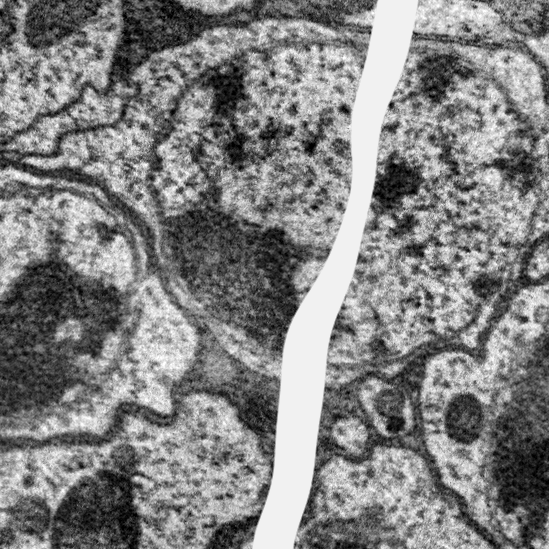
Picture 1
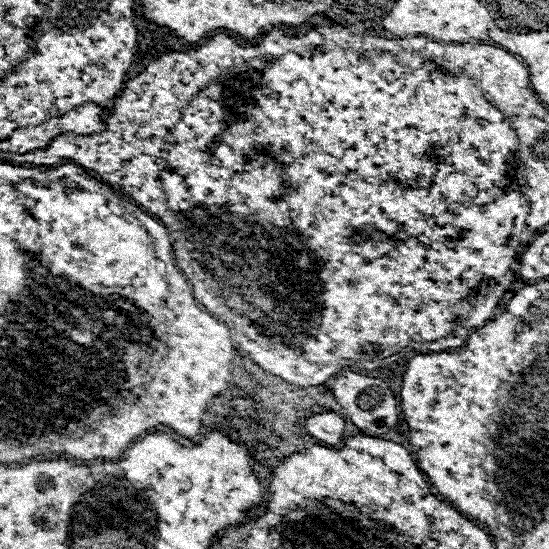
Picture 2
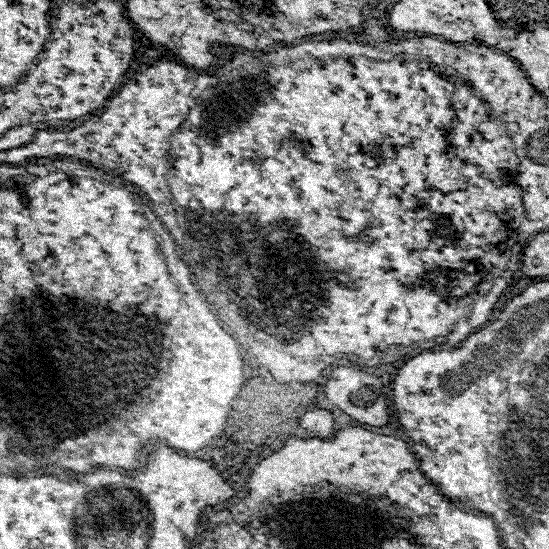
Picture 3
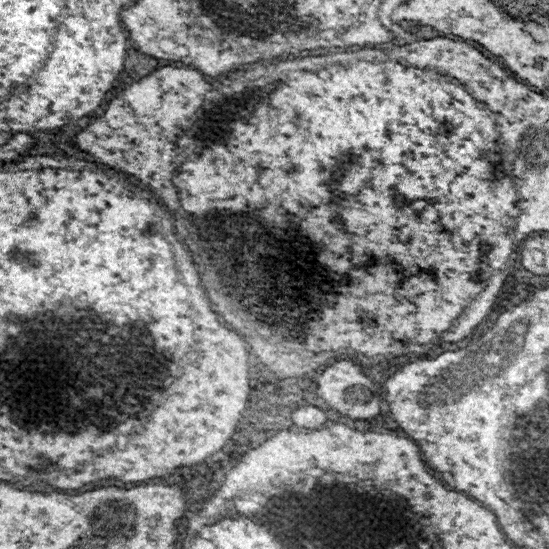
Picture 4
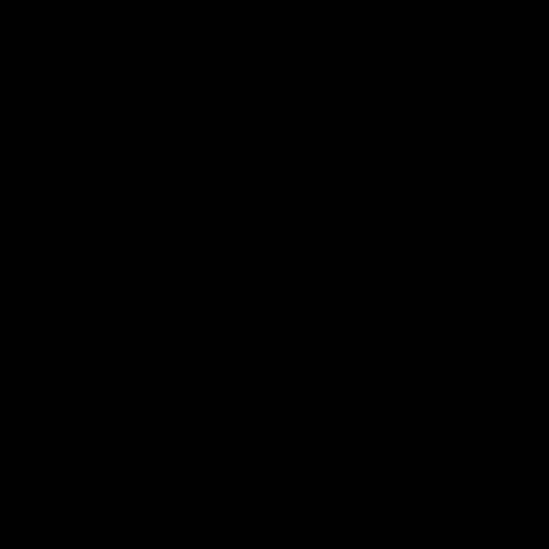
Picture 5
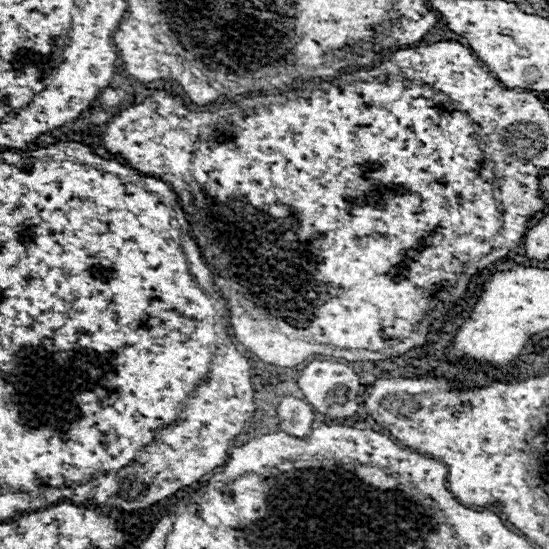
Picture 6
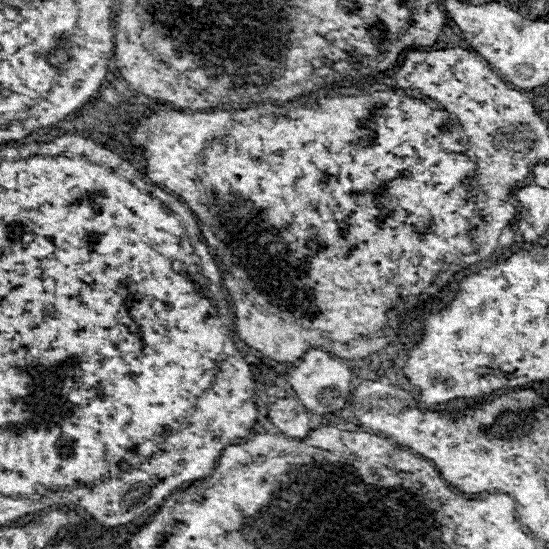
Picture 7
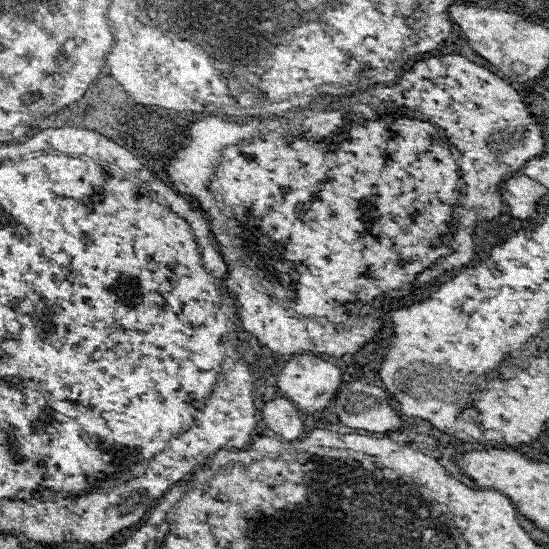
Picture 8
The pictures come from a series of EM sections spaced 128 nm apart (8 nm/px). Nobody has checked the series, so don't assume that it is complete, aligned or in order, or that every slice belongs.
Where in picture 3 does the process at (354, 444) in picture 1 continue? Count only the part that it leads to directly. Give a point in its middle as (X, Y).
(321, 422)

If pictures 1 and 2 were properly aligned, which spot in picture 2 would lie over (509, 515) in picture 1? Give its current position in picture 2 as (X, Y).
(504, 514)

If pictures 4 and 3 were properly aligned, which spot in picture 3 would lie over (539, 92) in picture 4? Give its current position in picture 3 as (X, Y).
(539, 92)

